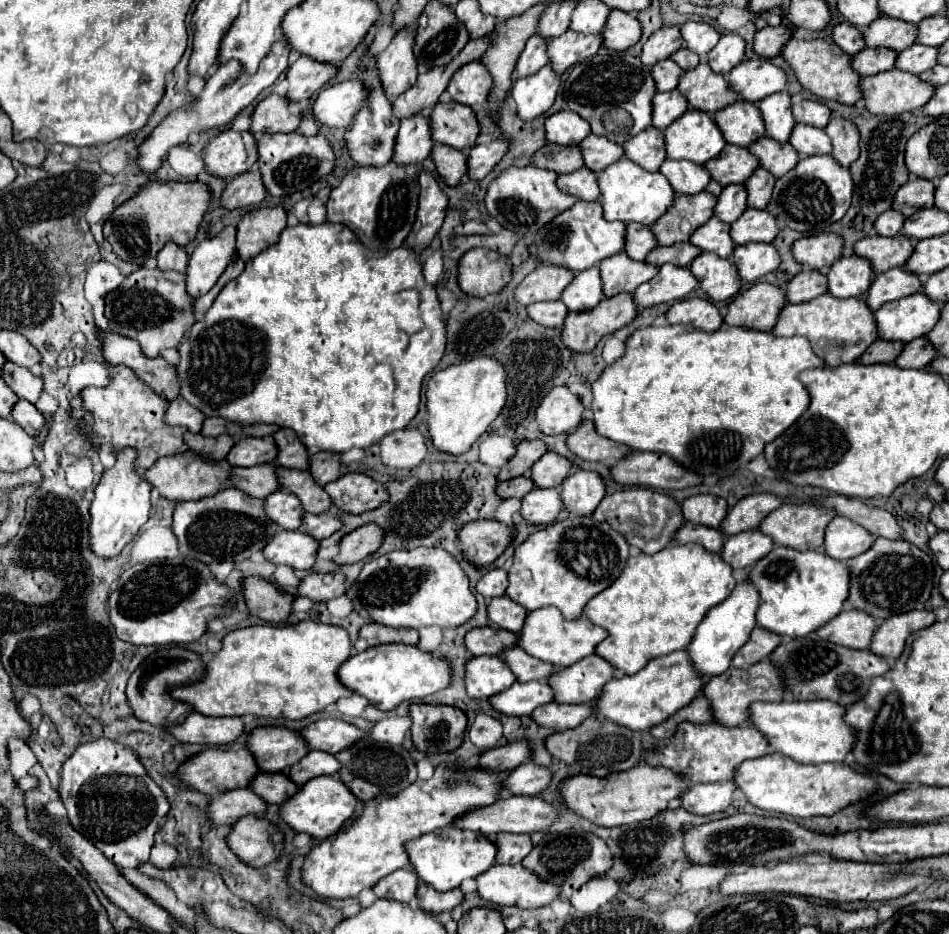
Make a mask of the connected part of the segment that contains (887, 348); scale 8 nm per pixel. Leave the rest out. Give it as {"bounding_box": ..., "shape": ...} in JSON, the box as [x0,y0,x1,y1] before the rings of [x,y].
{"bounding_box":[860,340,904,364],"shape":[[[876,340],[862,356],[860,356],[860,364],[878,364],[878,362],[894,362],[896,356],[902,352],[904,344],[900,342],[892,342],[892,340]]]}

